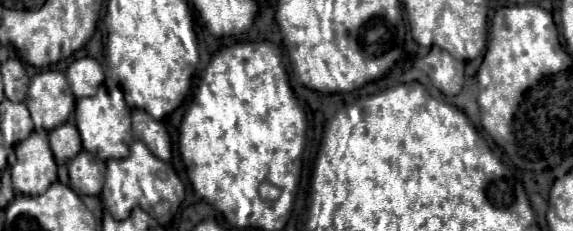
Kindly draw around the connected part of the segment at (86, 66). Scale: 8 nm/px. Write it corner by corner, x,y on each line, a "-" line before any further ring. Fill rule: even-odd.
84,57
84,59
76,59
68,67
66,78
72,93
80,99
80,97
96,95
98,87
104,81
104,71
96,59

